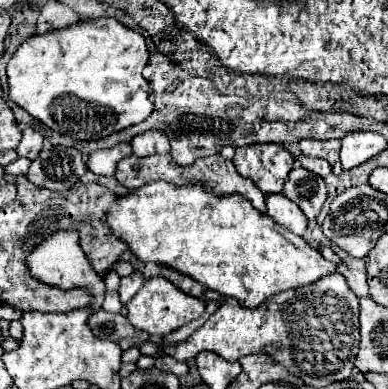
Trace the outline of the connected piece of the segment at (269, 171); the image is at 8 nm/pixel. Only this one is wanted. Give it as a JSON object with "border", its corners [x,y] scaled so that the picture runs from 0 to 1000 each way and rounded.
{"border":[[[670,368],[608,383],[608,404],[598,409],[598,419],[613,445],[649,460],[670,491],[722,496],[742,445],[753,440],[758,404],[716,368]]]}

